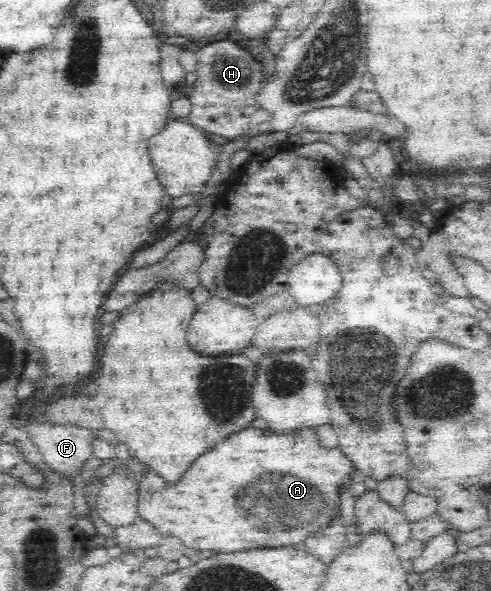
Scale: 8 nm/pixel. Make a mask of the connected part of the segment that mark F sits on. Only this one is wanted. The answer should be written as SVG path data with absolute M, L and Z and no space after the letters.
M27 422L24 428L39 447L39 451L45 455L50 472L55 472L64 482L71 482L73 478L77 478L83 472L89 456L93 454L94 431L74 426L37 426L34 422Z

